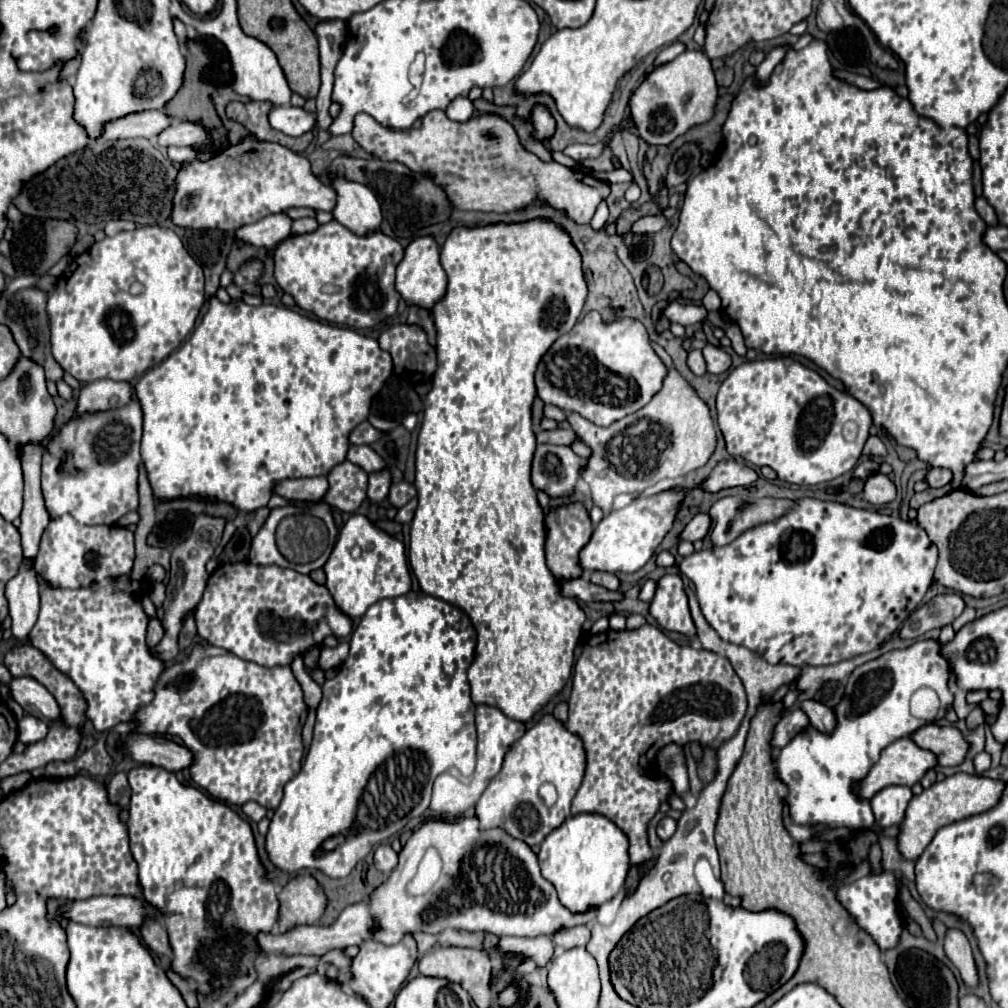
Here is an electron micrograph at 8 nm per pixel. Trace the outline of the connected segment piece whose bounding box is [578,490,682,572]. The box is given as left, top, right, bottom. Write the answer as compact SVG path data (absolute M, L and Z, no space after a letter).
M666 490L660 494L648 496L648 498L640 498L620 510L612 510L610 514L606 514L600 520L600 524L594 528L588 544L578 554L580 568L588 570L588 572L594 572L594 570L636 572L636 570L640 570L650 560L656 546L662 542L664 534L670 530L670 526L676 518L680 500L682 500L680 490L676 490L676 492Z

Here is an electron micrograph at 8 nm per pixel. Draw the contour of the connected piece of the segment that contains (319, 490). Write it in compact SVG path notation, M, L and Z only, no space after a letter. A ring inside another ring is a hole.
M312 476L312 478L294 478L294 480L282 480L274 484L272 492L288 498L288 500L320 500L324 492L328 490L326 476Z

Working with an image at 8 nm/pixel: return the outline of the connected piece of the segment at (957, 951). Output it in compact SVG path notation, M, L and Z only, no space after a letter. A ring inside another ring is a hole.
M948 930L946 932L944 950L946 950L948 960L960 970L964 984L968 988L978 986L978 970L976 970L976 962L974 962L974 956L972 956L972 948L970 948L970 942L966 940L966 936L960 930Z

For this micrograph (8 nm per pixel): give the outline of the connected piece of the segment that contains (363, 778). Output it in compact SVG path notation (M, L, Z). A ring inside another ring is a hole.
M408 592L398 598L386 598L368 608L360 624L354 628L352 638L350 638L350 654L346 662L342 664L340 672L332 678L326 680L322 690L322 702L318 706L318 718L314 726L314 740L308 750L308 756L302 764L302 770L294 780L290 780L284 788L284 798L280 806L276 808L270 828L266 834L266 852L270 862L282 870L282 872L296 872L300 868L314 868L322 870L330 878L346 878L354 866L374 848L374 844L380 844L382 840L398 834L410 818L420 816L428 804L430 804L430 792L432 792L432 782L438 774L448 772L456 768L456 772L464 778L472 776L474 764L476 764L476 726L474 726L474 702L470 700L470 686L466 680L468 666L474 658L474 646L476 646L476 632L470 622L470 618L456 606L428 596L424 592Z

